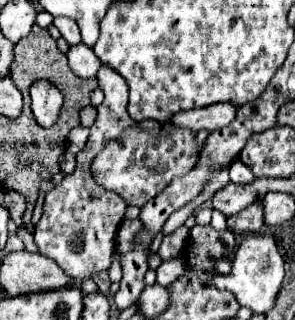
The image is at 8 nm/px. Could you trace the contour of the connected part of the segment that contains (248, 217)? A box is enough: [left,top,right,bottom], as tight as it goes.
[226,203,264,235]

